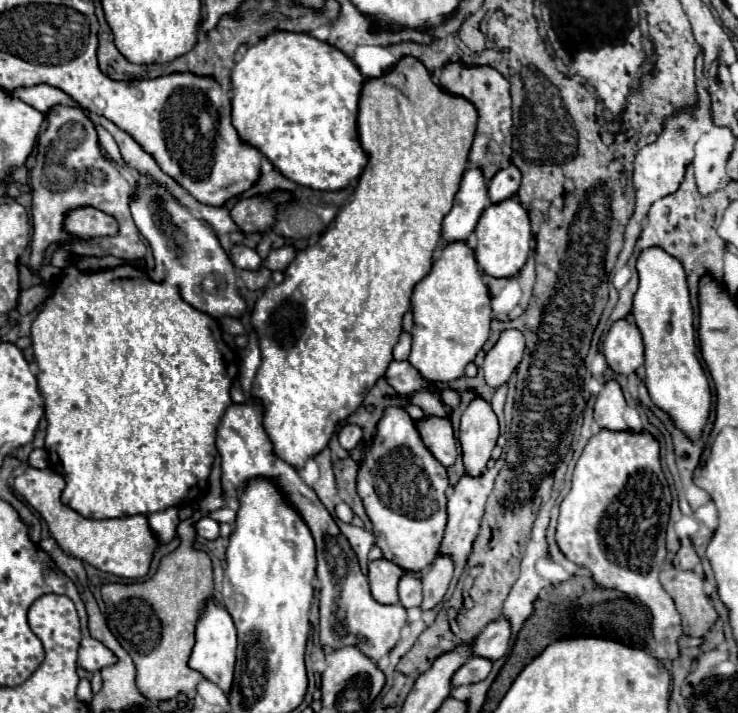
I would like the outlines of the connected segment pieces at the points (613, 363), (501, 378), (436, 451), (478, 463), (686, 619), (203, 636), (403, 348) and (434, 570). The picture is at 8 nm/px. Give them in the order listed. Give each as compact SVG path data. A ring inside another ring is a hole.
M618 319L604 337L602 351L614 373L630 375L644 365L644 343L640 329L626 319Z
M516 329L502 331L496 345L486 353L484 359L484 377L490 387L504 385L510 375L516 371L524 353L524 335Z
M424 417L414 421L428 451L444 465L450 467L456 461L456 435L450 417Z
M476 395L460 419L460 443L466 473L478 475L486 469L498 439L498 417L492 405Z
M666 565L660 573L660 583L676 601L684 633L690 637L704 637L718 621L718 613L710 603L710 597L704 593L702 577L694 571Z
M212 597L196 625L196 645L192 649L192 657L188 665L204 675L204 679L216 683L226 695L232 689L232 675L234 675L234 663L236 663L236 629L232 623L232 617L226 609L216 607L216 599Z
M402 333L400 341L394 347L394 359L408 359L410 355L410 333Z
M438 555L434 565L422 573L420 581L424 587L424 601L422 601L424 611L432 609L442 601L448 589L448 583L452 579L452 571L454 571L452 559L448 559L448 555Z

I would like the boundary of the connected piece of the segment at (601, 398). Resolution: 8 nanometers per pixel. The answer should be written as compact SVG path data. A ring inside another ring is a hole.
M610 379L604 383L604 389L596 397L594 419L602 429L622 431L628 427L624 419L627 407L626 399L622 395L622 387L618 385L618 381Z

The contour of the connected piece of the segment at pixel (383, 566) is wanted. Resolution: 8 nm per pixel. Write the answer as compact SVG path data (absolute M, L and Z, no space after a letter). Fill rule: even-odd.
M388 559L370 561L368 579L370 579L372 597L378 603L384 603L384 605L398 603L398 583L400 583L400 575L404 575L404 571L400 567L396 567Z

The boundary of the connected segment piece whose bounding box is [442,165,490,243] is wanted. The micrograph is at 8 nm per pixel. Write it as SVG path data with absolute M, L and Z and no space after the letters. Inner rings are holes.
M468 165L454 199L454 207L444 217L444 223L442 223L444 241L446 243L466 241L472 229L476 227L484 207L488 205L490 205L490 199L488 199L484 173L476 165Z

